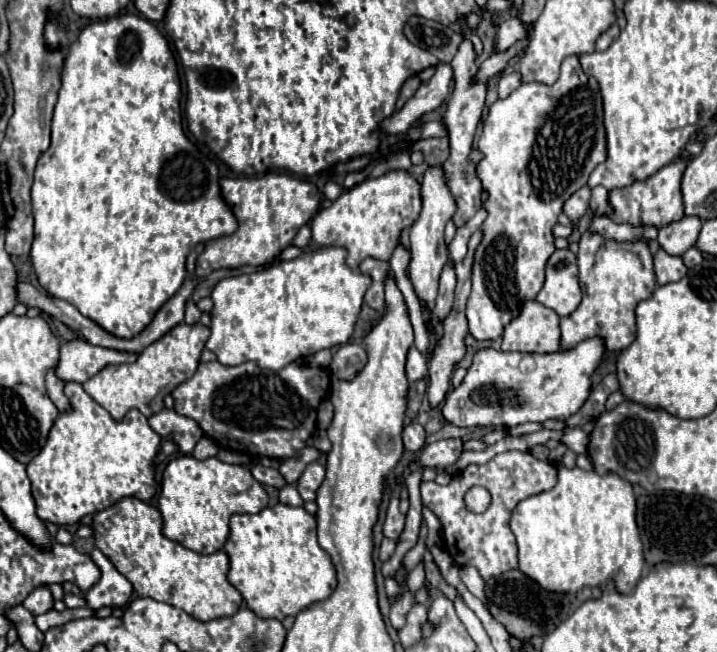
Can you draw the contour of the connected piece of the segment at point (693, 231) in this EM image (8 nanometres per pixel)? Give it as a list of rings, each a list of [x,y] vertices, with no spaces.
[[[683,216],[677,222],[671,222],[659,230],[659,244],[667,254],[681,256],[687,248],[695,246],[699,230],[701,230],[701,220],[697,216]]]

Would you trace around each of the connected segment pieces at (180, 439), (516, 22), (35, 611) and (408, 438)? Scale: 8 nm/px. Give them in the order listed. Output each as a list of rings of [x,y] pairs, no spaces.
[[[173,408],[153,414],[149,418],[149,426],[153,430],[157,430],[159,436],[173,438],[179,446],[179,452],[183,452],[183,454],[191,454],[195,444],[203,438],[203,432],[195,424],[195,420],[179,416]]]
[[[509,18],[505,22],[499,24],[497,28],[497,38],[495,38],[495,50],[503,52],[507,50],[511,44],[515,44],[517,40],[525,38],[529,32],[527,24],[523,24],[519,18]]]
[[[37,588],[33,590],[27,598],[25,598],[25,608],[33,614],[33,616],[39,616],[39,614],[45,614],[47,610],[53,608],[53,596],[47,588]]]
[[[411,422],[409,426],[405,426],[405,430],[403,430],[403,444],[411,452],[417,452],[417,450],[423,448],[423,444],[425,444],[425,430],[423,430],[423,426],[419,422]]]

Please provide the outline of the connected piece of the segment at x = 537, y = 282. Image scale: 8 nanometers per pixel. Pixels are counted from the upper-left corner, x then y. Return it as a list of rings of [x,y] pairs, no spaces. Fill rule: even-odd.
[[[567,56],[555,84],[547,86],[539,82],[523,82],[507,98],[499,98],[491,106],[477,146],[485,154],[485,158],[477,164],[477,176],[489,192],[489,198],[483,204],[489,216],[481,226],[483,240],[475,252],[467,320],[469,332],[477,340],[495,340],[503,334],[503,328],[519,316],[523,302],[533,300],[541,290],[545,280],[545,264],[555,252],[551,228],[557,224],[557,216],[561,214],[565,200],[587,184],[595,166],[607,160],[603,100],[599,96],[597,80],[583,72],[577,56]]]

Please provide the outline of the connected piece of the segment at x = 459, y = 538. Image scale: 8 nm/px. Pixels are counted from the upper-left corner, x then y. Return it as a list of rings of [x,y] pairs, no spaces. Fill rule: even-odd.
[[[503,452],[487,464],[469,464],[461,474],[455,474],[447,486],[435,482],[421,482],[423,504],[439,518],[443,526],[443,544],[457,564],[471,564],[479,570],[483,580],[491,580],[507,570],[517,568],[517,544],[509,530],[511,510],[525,498],[551,490],[557,482],[553,464],[537,460],[529,452]],[[471,486],[483,486],[491,494],[491,504],[483,514],[473,514],[465,508],[463,496]]]

